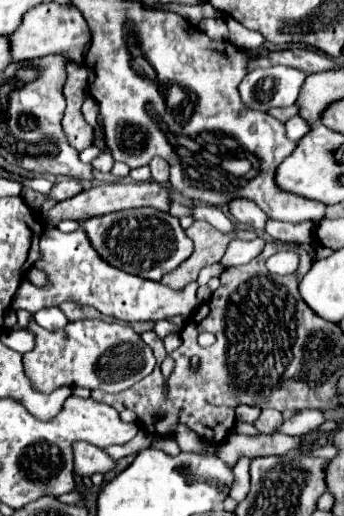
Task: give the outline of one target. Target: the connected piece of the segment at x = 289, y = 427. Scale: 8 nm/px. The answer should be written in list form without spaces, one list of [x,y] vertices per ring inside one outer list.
[[[303,409],[292,419],[288,419],[280,431],[284,431],[286,435],[298,435],[298,437],[309,437],[316,433],[316,429],[324,423],[323,412],[314,409]]]

